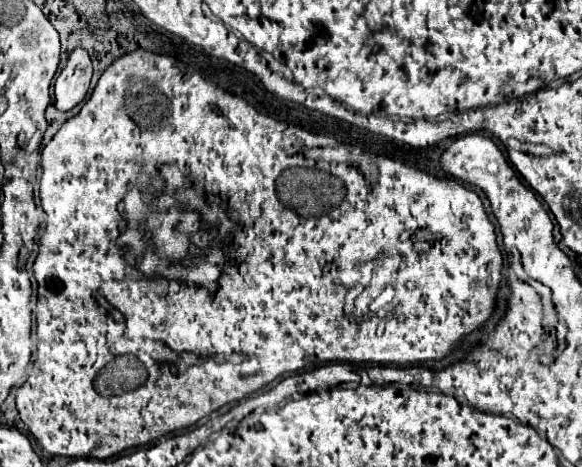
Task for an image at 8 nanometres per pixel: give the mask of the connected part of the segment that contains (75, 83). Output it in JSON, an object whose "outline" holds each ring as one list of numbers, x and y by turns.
{"outline":[[85,49,69,53,65,69,55,81,55,107,59,111,71,111,85,99,91,81,91,59]]}

